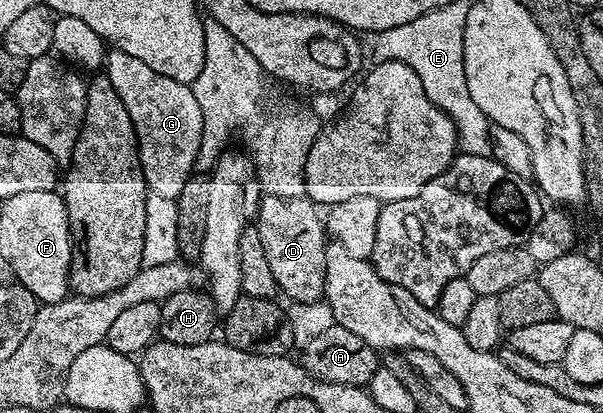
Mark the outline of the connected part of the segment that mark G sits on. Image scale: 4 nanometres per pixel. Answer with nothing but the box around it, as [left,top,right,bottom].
[106,48,204,200]

